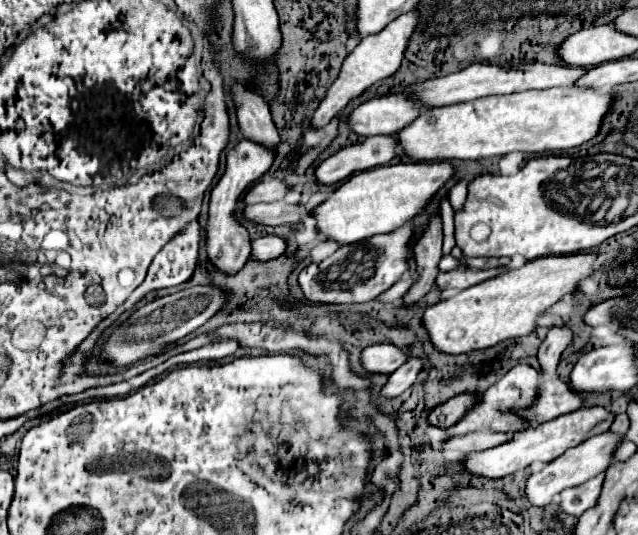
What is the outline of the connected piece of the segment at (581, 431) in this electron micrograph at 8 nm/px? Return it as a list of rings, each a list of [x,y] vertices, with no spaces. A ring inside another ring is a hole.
[[[599,406],[579,408],[575,412],[559,416],[555,420],[545,422],[545,424],[529,426],[529,428],[525,428],[525,432],[515,432],[507,442],[503,442],[495,448],[489,448],[489,450],[483,450],[483,452],[469,452],[467,456],[463,456],[459,460],[459,464],[463,466],[465,472],[469,472],[473,476],[503,478],[503,476],[509,476],[517,470],[525,470],[533,462],[551,462],[553,458],[561,456],[565,450],[581,444],[583,440],[607,432],[613,418],[615,416],[611,412],[607,412],[605,408],[599,408]]]

